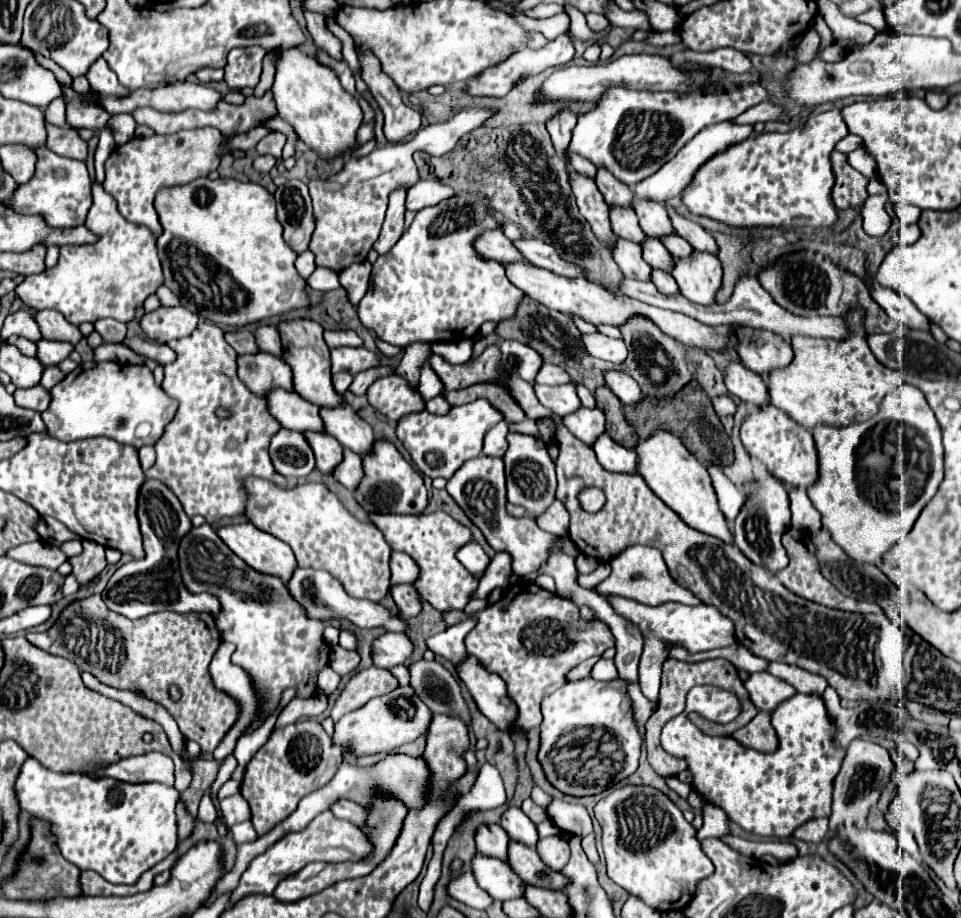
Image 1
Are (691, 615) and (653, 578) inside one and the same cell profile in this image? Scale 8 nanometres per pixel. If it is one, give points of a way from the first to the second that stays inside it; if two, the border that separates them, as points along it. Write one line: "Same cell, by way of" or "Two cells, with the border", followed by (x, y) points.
Two cells, with the border (604, 596), (616, 595), (626, 597), (642, 604), (649, 604), (650, 606), (657, 606), (669, 601), (687, 604), (688, 606), (700, 605), (701, 603)

